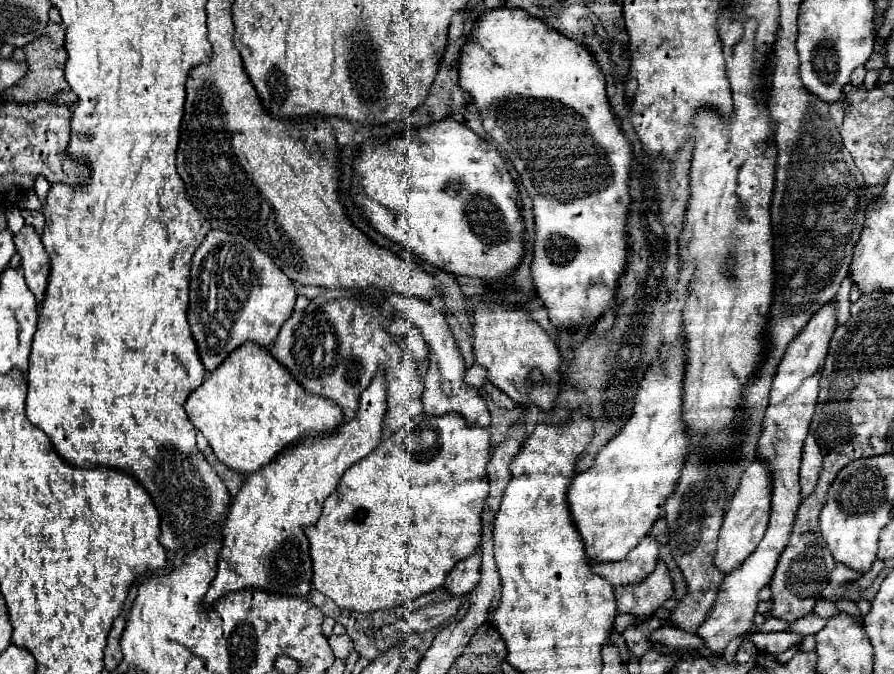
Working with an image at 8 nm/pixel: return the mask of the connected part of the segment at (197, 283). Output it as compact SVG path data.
M212 229L198 245L190 263L190 303L186 309L188 323L192 329L192 337L196 339L198 355L206 371L214 371L234 349L242 343L252 341L260 347L270 347L284 321L292 315L296 303L296 287L294 283L274 265L274 261L262 253L252 241L242 235L232 235L226 231Z

